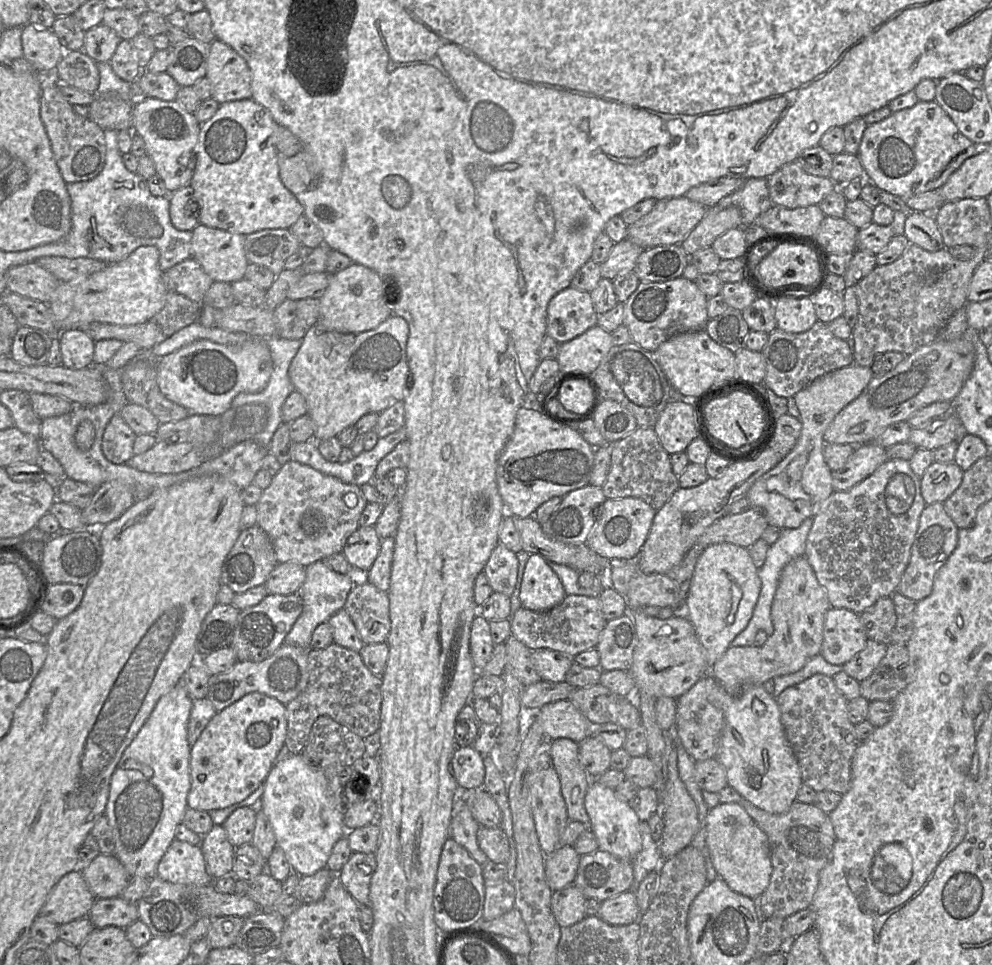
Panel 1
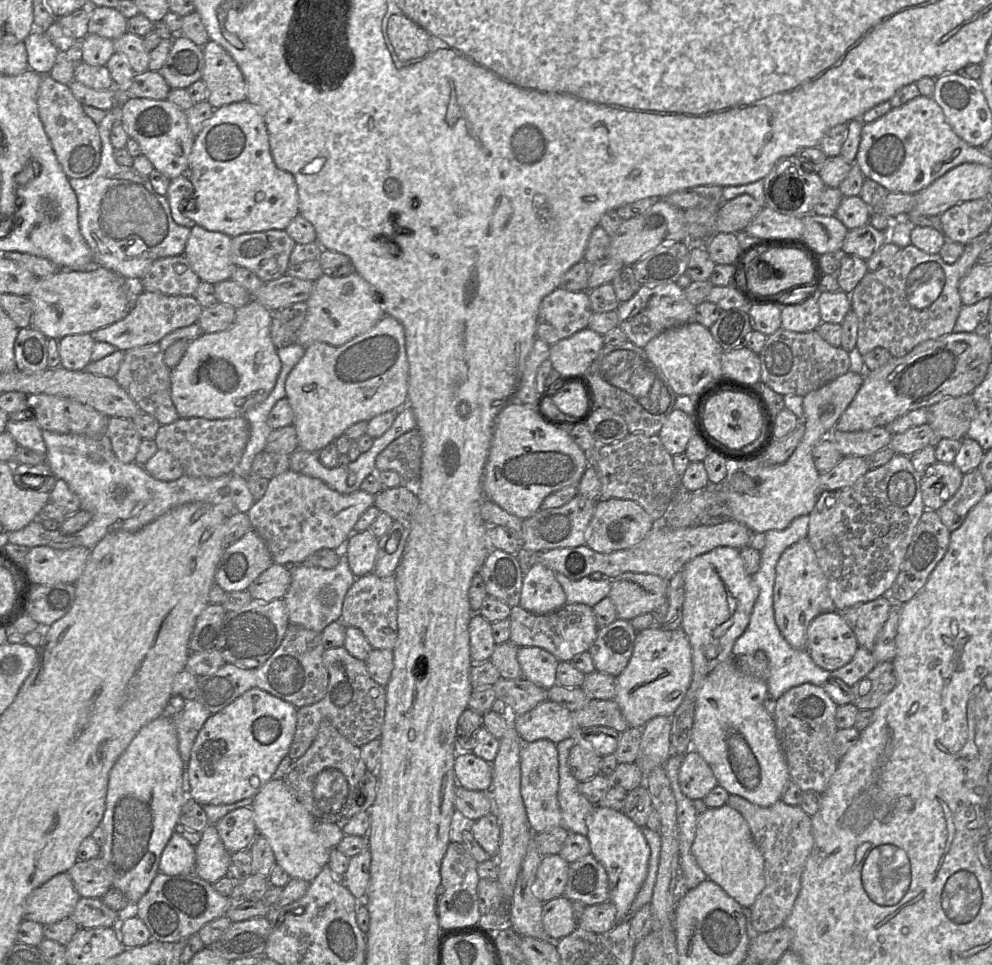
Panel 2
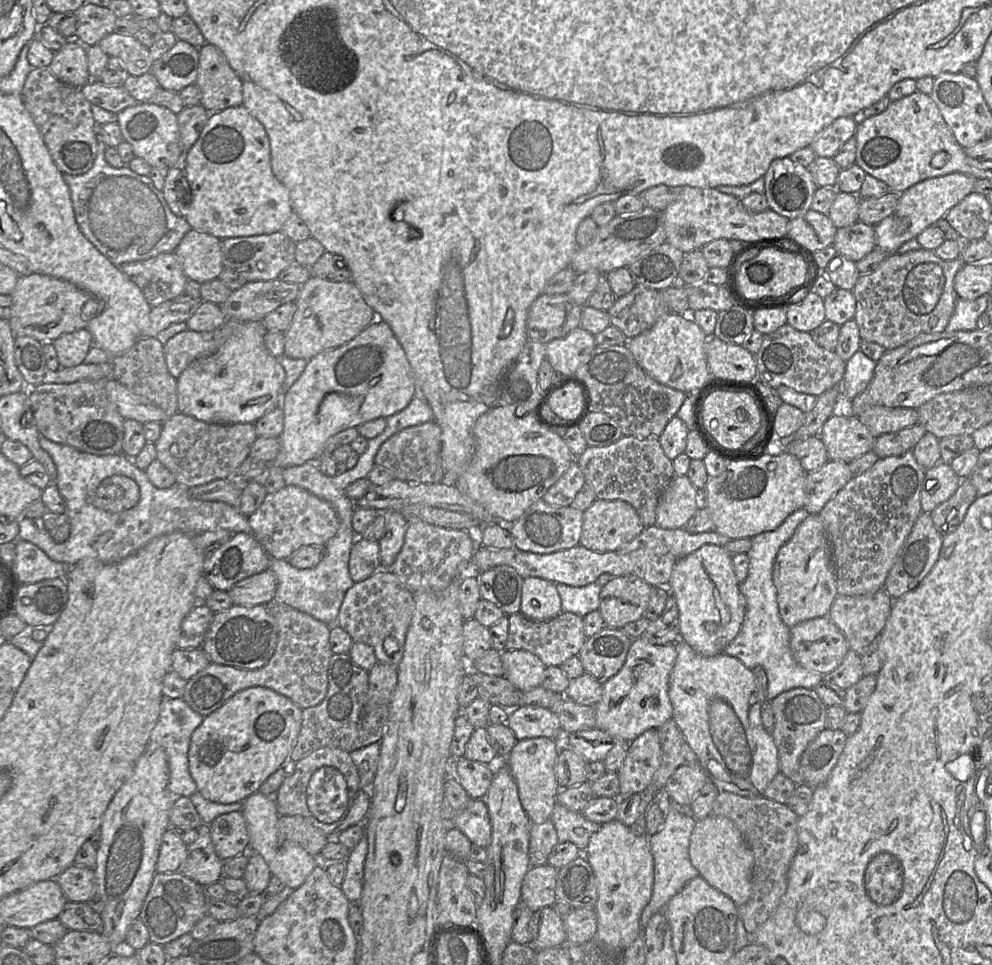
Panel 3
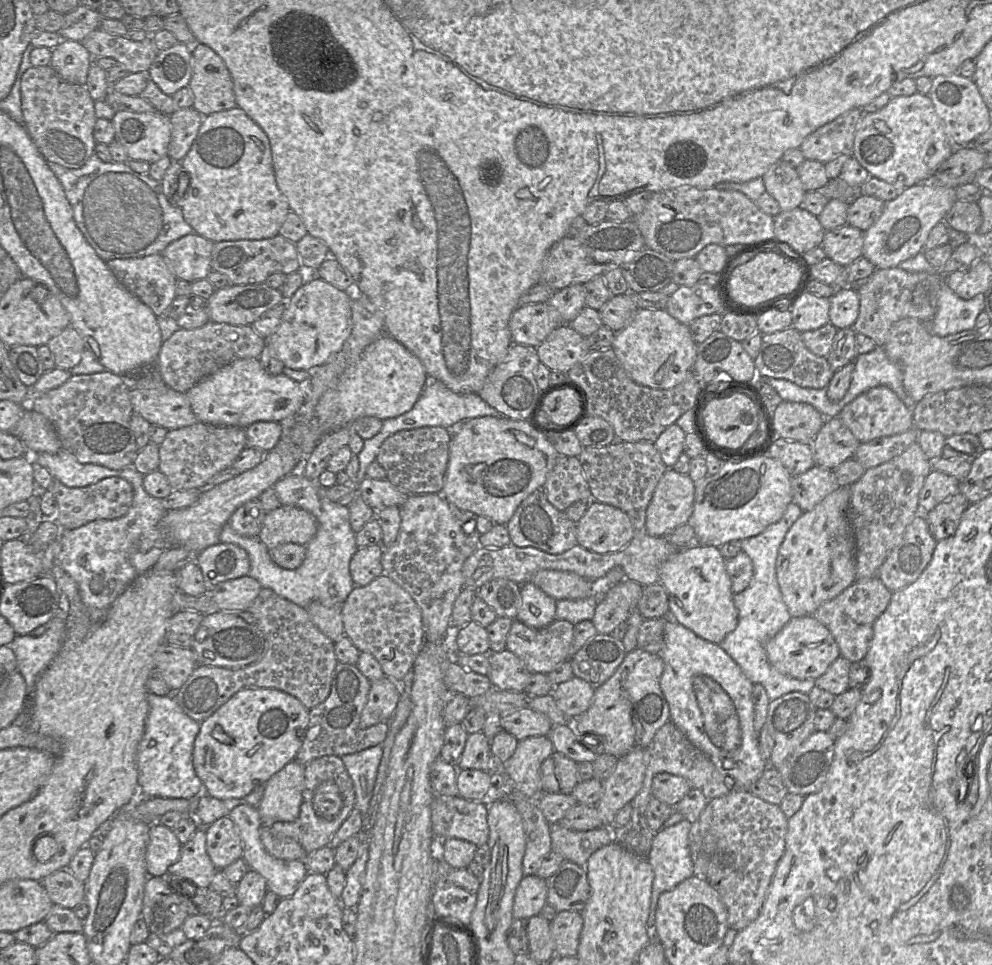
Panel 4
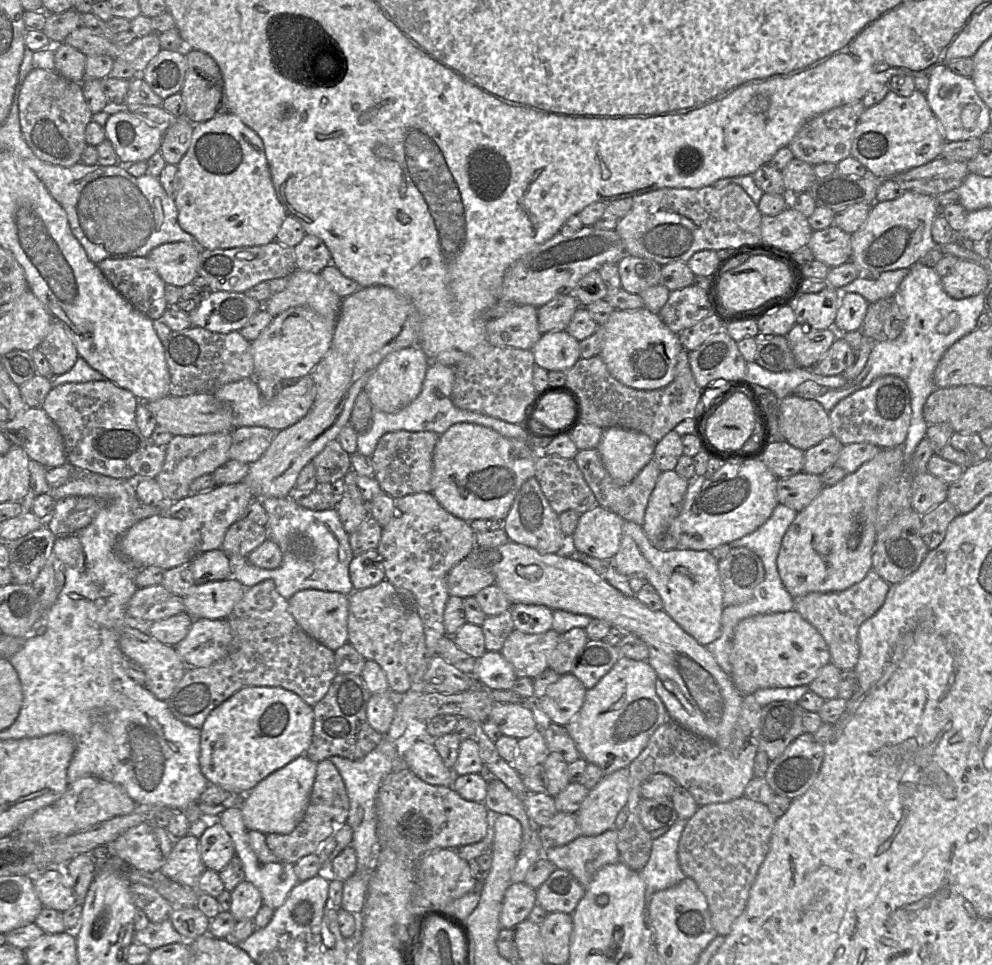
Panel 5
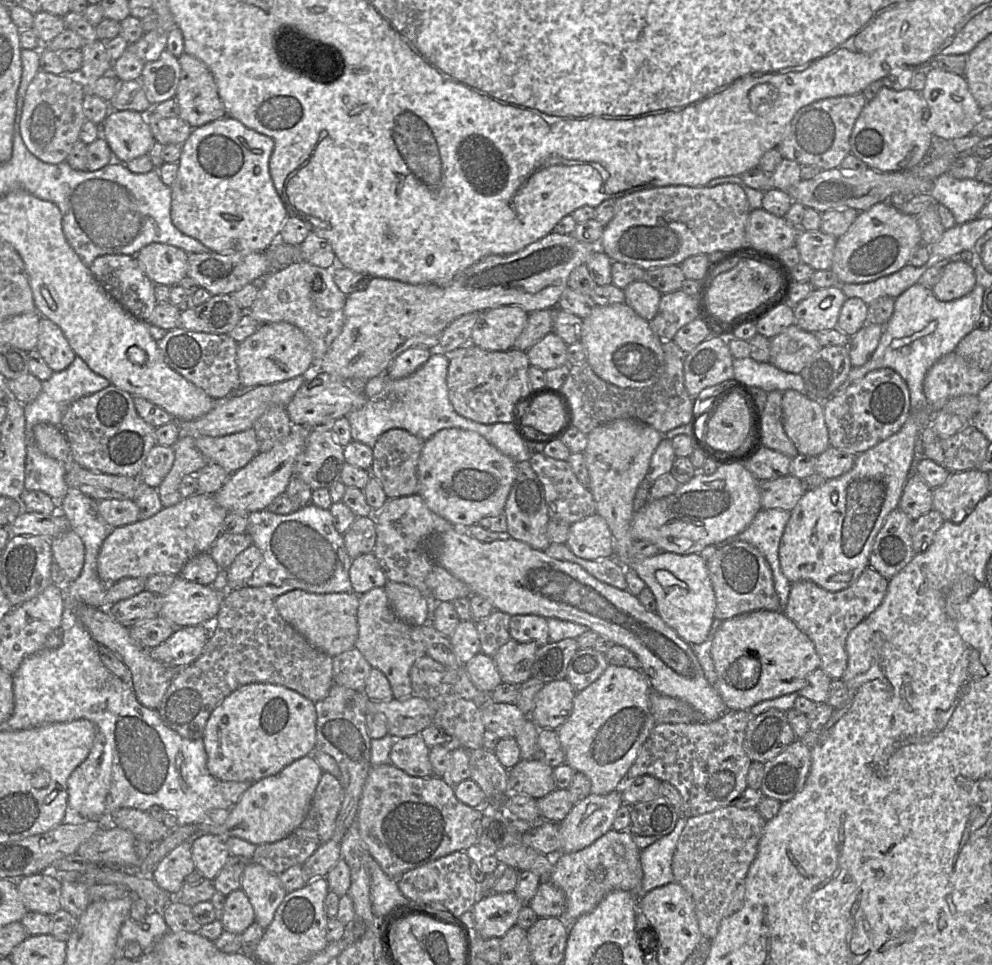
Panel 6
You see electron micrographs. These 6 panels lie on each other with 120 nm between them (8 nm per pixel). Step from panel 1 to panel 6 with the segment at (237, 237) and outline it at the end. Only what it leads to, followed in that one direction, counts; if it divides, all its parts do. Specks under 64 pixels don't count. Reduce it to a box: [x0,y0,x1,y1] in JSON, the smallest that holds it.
[135,242,188,288]

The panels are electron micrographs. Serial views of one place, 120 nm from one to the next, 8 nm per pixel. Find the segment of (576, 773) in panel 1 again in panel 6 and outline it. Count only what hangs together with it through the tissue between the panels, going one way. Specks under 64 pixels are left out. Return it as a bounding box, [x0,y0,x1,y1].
[549,830,643,927]

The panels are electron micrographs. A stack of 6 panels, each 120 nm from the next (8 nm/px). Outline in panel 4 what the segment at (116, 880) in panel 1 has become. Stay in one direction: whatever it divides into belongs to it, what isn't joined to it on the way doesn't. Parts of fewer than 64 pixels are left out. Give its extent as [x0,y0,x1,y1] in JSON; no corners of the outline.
[40,868,85,909]

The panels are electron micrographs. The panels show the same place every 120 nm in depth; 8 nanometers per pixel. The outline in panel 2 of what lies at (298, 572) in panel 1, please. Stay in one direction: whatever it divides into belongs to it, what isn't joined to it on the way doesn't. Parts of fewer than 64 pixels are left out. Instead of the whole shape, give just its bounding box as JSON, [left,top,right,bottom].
[246,562,291,602]

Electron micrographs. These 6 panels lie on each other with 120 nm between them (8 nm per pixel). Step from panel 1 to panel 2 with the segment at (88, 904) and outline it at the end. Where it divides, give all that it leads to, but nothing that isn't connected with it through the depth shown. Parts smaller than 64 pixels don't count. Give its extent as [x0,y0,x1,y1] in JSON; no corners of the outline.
[25,873,80,925]

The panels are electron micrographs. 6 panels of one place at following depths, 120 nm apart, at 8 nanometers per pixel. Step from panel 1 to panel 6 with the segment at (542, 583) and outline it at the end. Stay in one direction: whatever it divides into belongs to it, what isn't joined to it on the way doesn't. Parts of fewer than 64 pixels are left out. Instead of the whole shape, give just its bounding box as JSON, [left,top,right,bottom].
[509,614,548,646]

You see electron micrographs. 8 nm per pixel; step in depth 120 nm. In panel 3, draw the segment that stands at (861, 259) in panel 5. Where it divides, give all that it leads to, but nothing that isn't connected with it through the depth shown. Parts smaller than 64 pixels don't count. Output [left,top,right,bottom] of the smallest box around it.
[874,172,976,254]

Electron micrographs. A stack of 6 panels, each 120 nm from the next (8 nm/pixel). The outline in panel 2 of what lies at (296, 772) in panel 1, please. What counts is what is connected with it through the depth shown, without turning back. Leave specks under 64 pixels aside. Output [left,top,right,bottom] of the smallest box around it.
[251,779,330,882]

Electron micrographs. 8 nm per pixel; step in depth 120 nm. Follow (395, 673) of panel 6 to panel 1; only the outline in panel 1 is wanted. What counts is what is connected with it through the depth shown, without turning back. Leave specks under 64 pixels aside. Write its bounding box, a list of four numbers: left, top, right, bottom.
[343,580,390,644]

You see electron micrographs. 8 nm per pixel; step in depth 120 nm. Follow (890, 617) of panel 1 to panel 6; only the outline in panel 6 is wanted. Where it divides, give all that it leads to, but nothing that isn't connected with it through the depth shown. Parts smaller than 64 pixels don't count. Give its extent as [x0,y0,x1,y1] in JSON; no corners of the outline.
[783,565,889,680]

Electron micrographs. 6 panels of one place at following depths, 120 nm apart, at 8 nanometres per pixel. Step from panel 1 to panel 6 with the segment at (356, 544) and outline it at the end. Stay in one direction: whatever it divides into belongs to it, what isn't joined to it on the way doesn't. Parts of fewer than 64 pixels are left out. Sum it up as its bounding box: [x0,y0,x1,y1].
[349,552,388,595]

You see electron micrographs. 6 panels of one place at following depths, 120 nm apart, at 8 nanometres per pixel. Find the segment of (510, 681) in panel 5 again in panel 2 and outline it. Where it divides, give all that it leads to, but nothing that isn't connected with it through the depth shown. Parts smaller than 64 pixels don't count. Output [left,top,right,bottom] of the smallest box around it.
[517,647,559,689]

